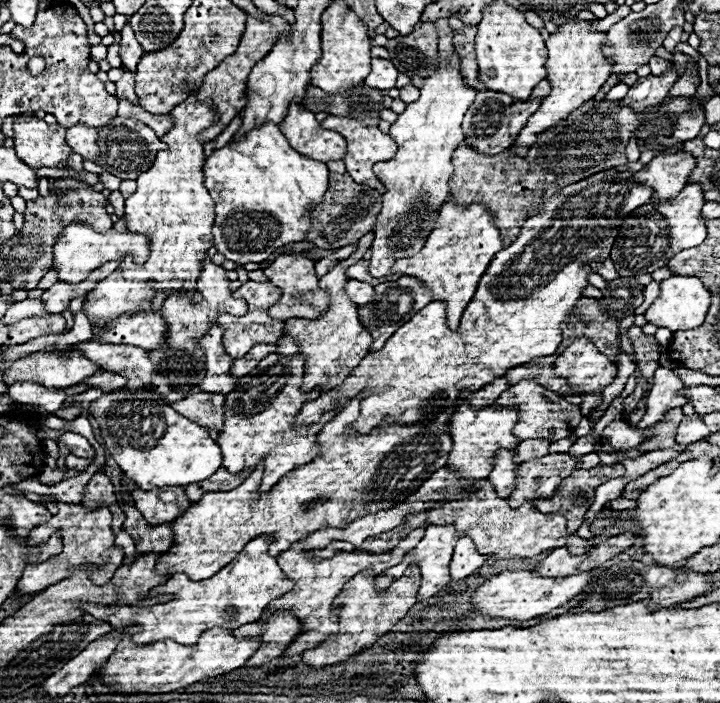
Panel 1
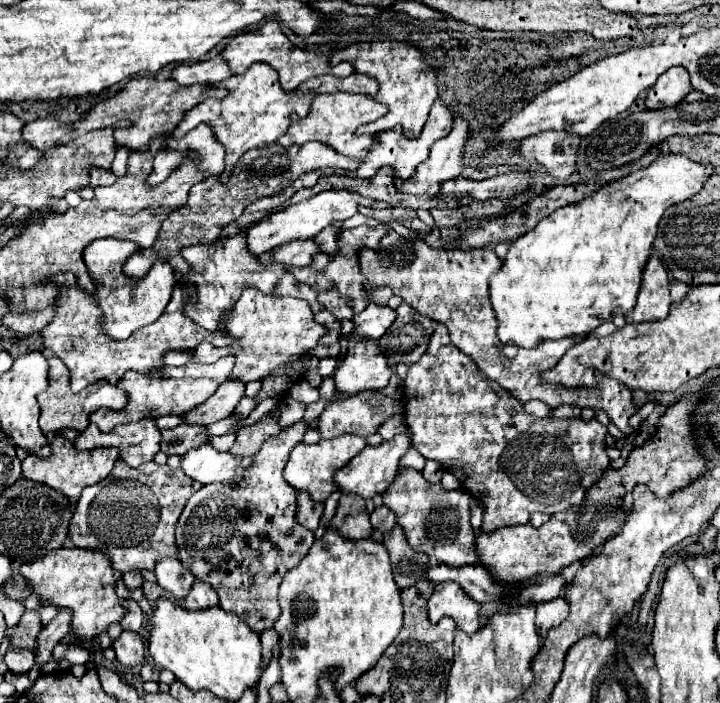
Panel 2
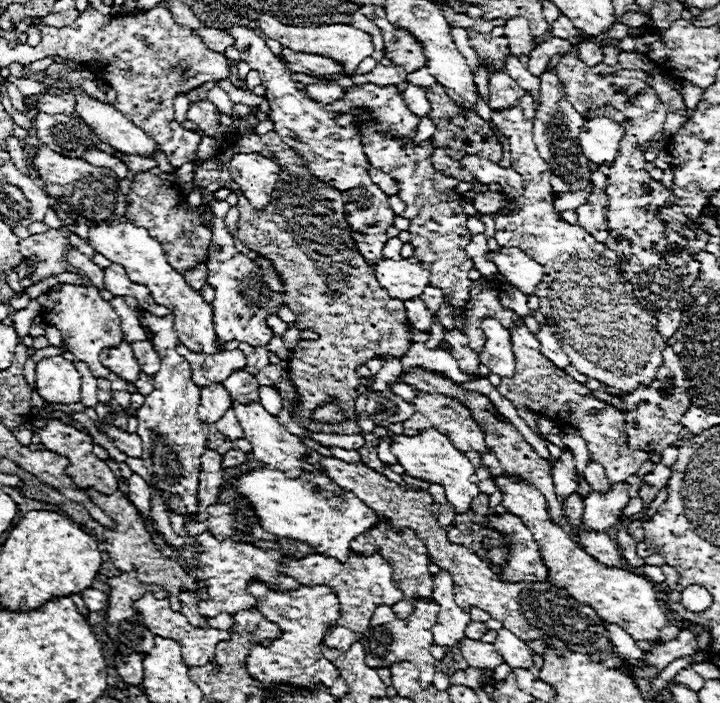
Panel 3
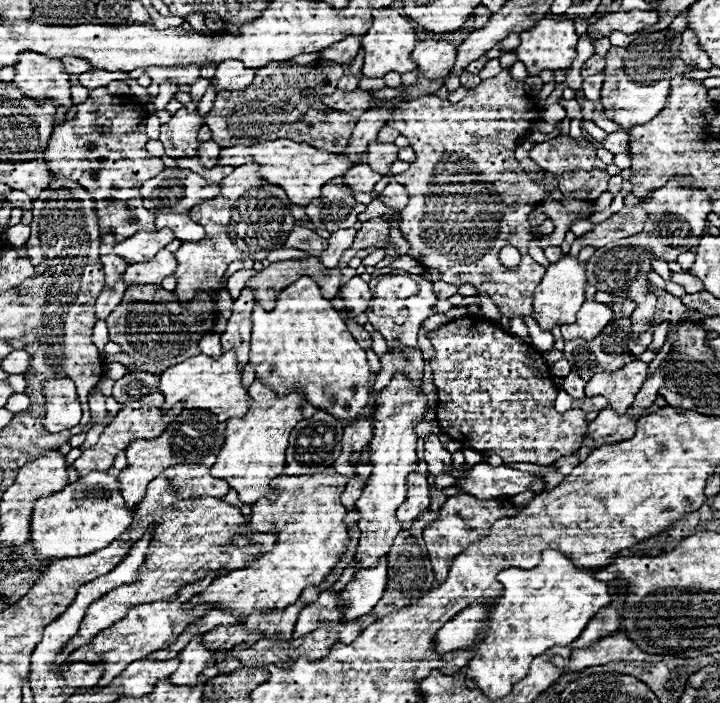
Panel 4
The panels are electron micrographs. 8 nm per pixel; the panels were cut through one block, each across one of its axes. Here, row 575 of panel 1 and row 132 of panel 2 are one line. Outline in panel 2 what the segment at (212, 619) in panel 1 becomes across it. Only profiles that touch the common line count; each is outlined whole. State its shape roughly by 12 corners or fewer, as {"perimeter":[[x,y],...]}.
{"perimeter":[[264,62],[222,100],[208,98],[174,130],[200,122],[226,148],[232,176],[248,150],[274,144],[316,92],[286,92]]}

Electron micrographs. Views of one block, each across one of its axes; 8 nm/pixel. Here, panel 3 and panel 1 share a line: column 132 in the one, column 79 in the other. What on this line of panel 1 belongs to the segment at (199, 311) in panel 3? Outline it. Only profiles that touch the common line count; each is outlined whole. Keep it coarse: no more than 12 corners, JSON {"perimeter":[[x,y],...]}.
{"perimeter":[[70,224],[54,246],[58,280],[76,284],[106,262],[146,262],[146,236]]}

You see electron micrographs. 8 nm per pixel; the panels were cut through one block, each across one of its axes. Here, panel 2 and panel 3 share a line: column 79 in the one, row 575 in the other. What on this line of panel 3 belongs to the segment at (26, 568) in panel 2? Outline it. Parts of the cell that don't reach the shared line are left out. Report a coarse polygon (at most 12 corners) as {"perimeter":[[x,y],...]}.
{"perimeter":[[498,476],[540,544],[548,582],[634,640],[662,642],[650,580],[606,568],[550,520],[536,488]]}

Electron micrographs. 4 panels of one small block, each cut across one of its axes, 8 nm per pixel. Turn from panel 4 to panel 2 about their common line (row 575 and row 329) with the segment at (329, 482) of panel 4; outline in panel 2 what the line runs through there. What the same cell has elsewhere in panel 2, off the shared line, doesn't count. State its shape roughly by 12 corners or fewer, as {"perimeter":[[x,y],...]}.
{"perimeter":[[244,288],[224,328],[232,378],[302,360],[324,324],[306,300]]}

